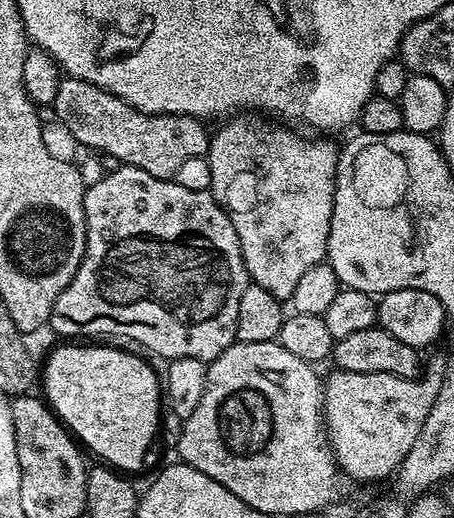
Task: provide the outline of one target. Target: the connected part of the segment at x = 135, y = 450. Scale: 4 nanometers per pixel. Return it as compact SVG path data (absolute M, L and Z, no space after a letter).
M65 342L62 348L57 348L49 356L49 361L46 362L45 368L43 364L43 380L45 376L45 392L44 395L47 397L47 403L50 408L53 409L54 413L59 417L62 424L65 425L66 429L86 449L90 448L97 456L102 456L104 463L106 465L112 466L114 469L120 470L125 474L133 474L129 472L140 473L143 469L143 454L146 453L147 448L151 446L155 437L159 432L159 407L157 408L157 403L162 403L163 396L159 391L159 376L153 373L153 368L149 364L144 364L137 356L132 356L129 352L120 352L117 348L88 348L88 343L85 342Z

